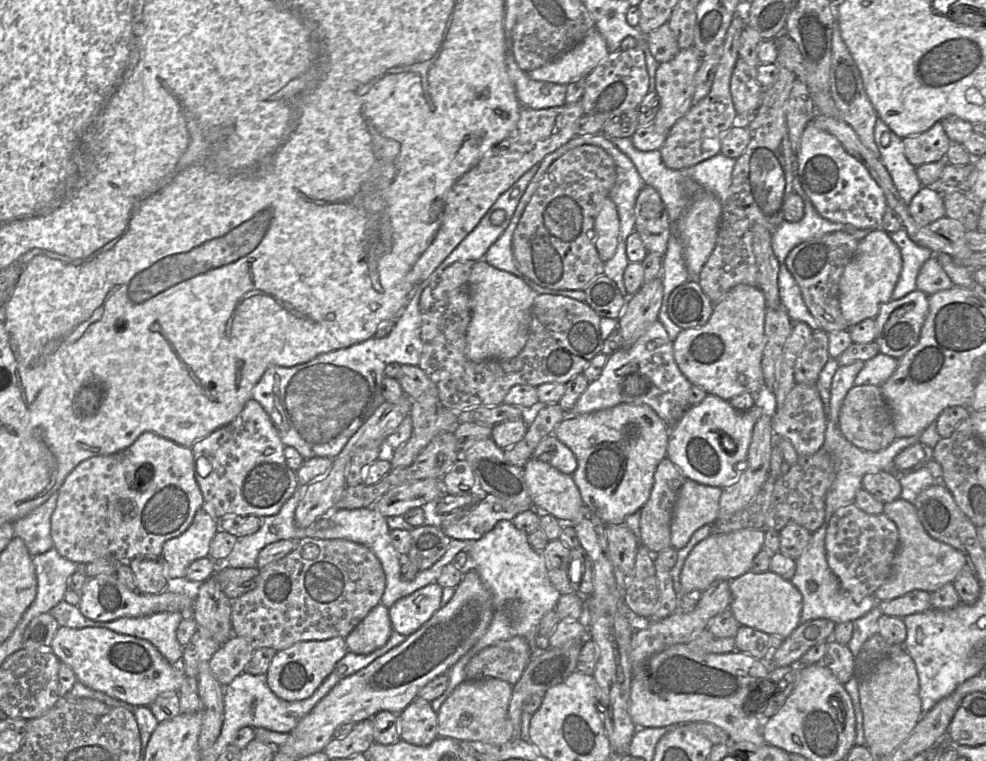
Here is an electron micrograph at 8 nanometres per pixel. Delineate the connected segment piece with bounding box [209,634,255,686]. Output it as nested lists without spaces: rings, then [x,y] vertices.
[[[233,634],[212,655],[210,670],[219,683],[226,686],[245,670],[254,650],[246,639]]]

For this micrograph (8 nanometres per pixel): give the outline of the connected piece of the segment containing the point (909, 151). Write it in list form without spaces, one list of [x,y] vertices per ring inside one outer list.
[[[941,122],[923,133],[903,138],[905,156],[915,167],[946,157],[950,142]]]

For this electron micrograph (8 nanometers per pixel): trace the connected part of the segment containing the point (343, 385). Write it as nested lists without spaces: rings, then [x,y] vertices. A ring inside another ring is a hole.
[[[535,165],[519,178],[507,191],[505,191],[482,217],[476,227],[464,238],[464,240],[446,257],[432,274],[416,287],[407,306],[399,314],[391,332],[382,338],[371,337],[361,343],[347,348],[337,349],[320,354],[312,360],[293,367],[269,366],[252,391],[252,399],[259,402],[279,432],[281,441],[285,446],[294,447],[304,460],[313,457],[326,457],[335,459],[349,439],[371,417],[375,410],[385,402],[381,393],[381,383],[385,377],[385,367],[390,363],[400,365],[408,364],[418,366],[423,352],[421,340],[421,317],[419,314],[419,301],[424,289],[451,264],[455,262],[479,261],[484,258],[486,252],[494,244],[508,227],[510,220],[527,189],[530,181],[536,174],[539,165]],[[496,210],[505,211],[506,218],[501,225],[495,226],[490,222],[492,213]]]

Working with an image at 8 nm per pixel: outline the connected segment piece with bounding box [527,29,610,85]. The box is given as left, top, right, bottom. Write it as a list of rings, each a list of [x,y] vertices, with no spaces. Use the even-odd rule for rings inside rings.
[[[593,29],[572,49],[527,74],[535,81],[568,85],[585,78],[609,53],[603,36]]]

